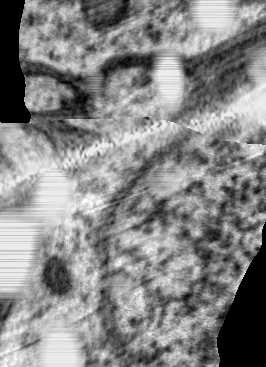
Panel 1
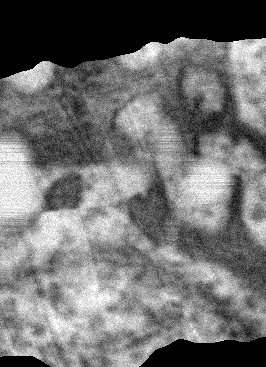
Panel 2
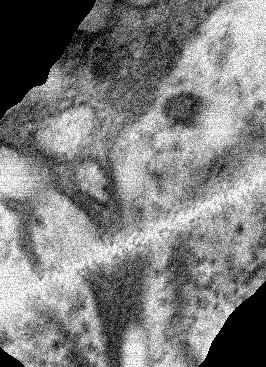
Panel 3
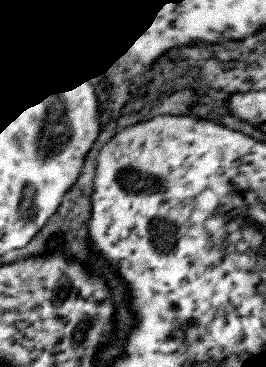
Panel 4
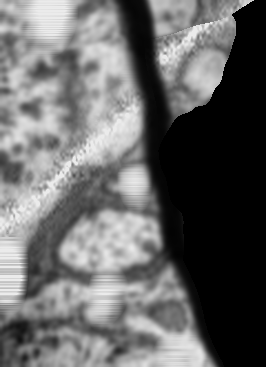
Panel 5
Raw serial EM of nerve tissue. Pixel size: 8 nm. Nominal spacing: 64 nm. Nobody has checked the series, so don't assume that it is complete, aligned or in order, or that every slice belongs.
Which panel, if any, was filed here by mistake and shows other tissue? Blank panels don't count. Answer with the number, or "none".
4

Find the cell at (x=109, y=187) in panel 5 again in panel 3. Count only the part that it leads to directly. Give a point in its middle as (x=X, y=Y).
(x=91, y=179)

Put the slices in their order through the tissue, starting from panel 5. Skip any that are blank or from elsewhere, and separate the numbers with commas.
5, 2, 3, 1

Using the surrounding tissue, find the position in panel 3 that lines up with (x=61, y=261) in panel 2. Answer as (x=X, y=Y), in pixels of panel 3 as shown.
(x=217, y=180)

